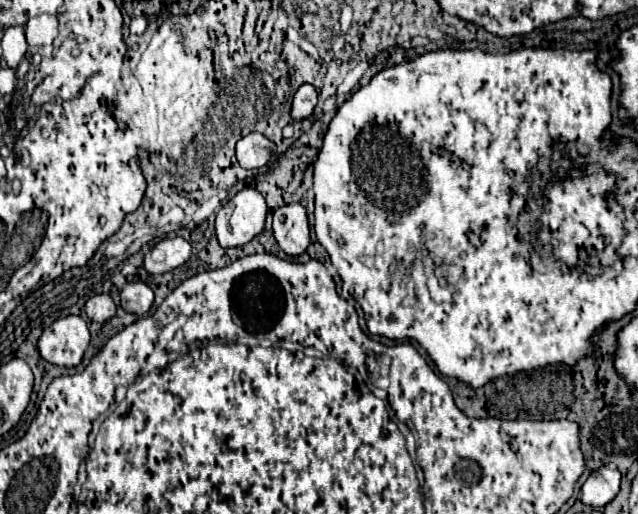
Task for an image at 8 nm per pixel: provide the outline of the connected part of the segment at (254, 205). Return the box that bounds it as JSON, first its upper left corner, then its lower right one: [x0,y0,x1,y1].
[216,188,266,248]

